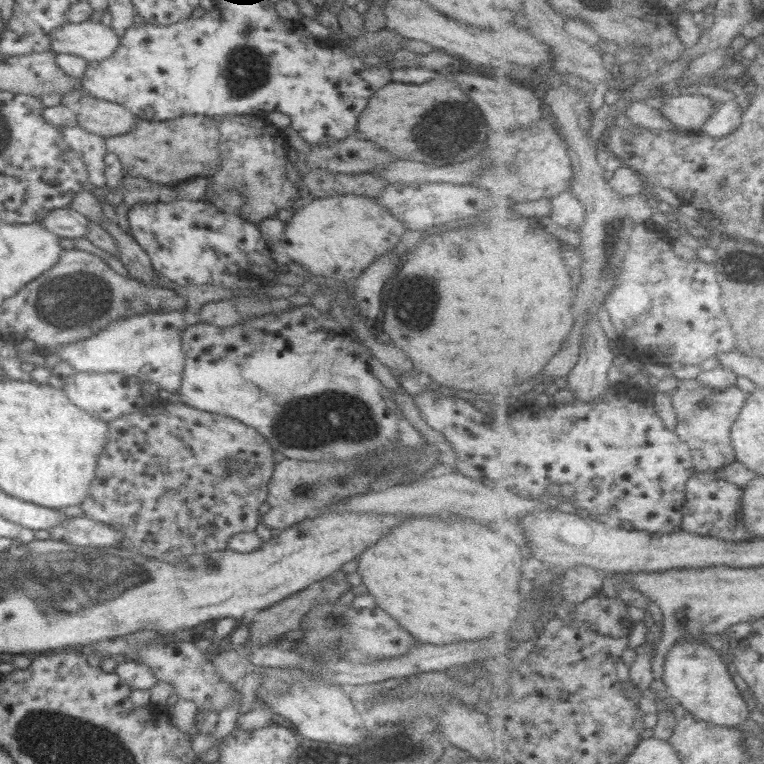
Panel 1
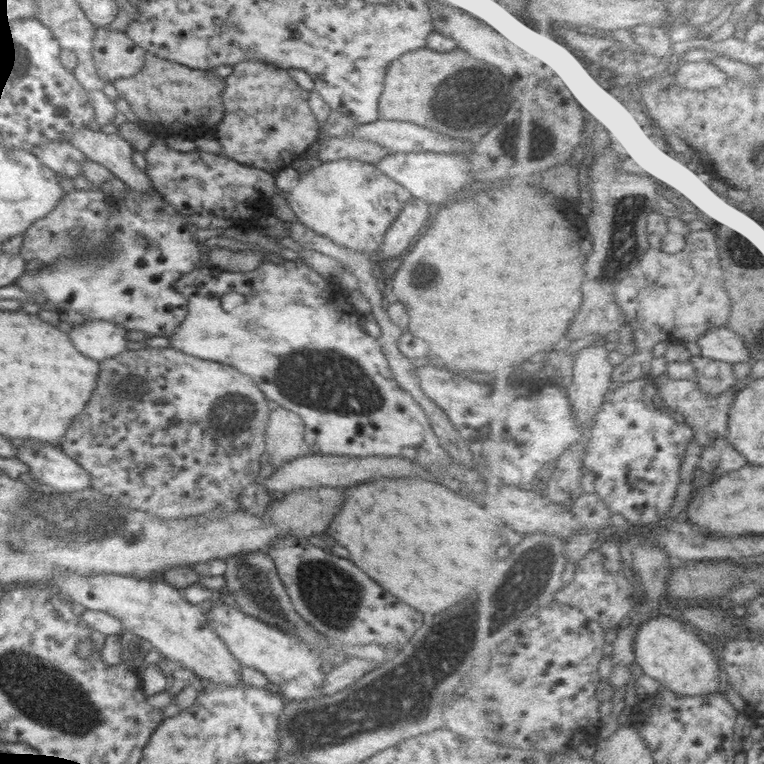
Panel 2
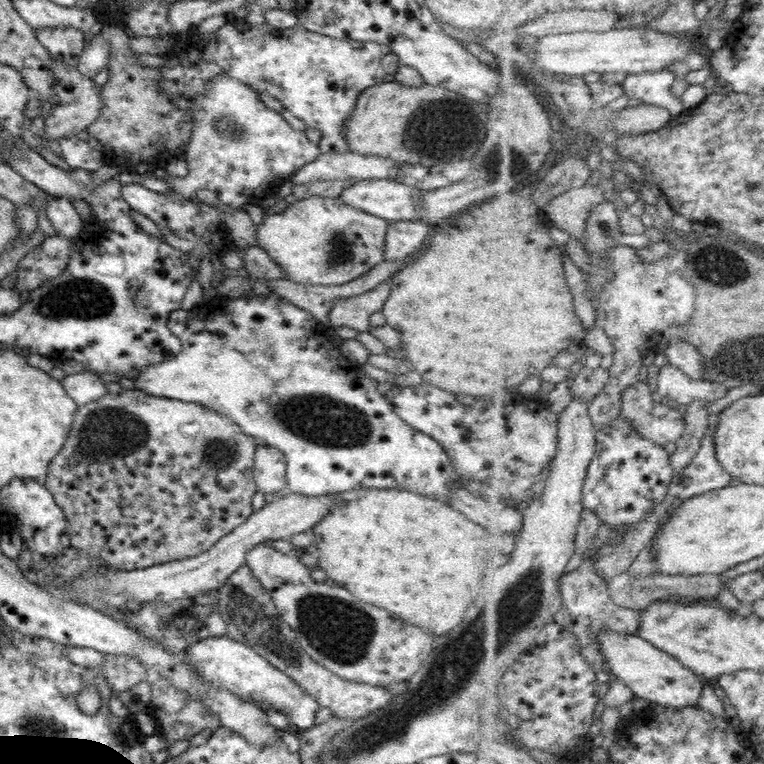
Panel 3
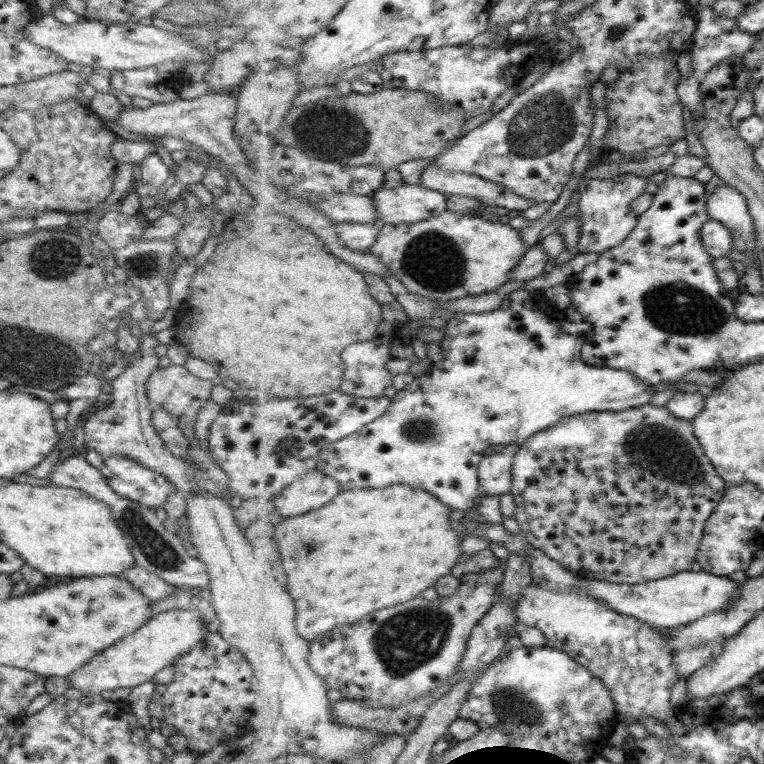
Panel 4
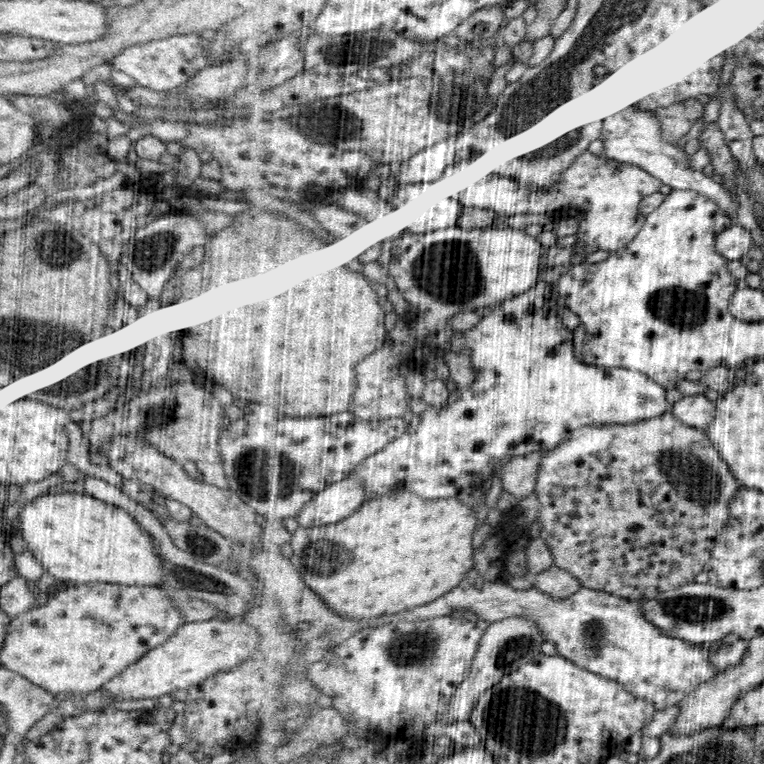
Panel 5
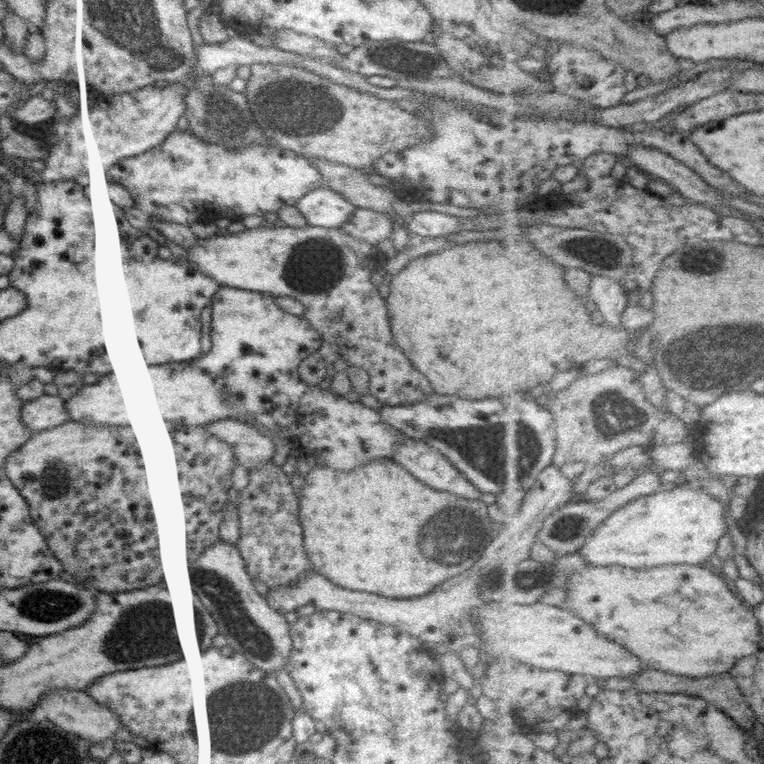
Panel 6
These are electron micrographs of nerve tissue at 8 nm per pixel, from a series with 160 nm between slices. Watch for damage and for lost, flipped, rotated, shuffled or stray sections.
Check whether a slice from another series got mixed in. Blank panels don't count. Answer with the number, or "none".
none

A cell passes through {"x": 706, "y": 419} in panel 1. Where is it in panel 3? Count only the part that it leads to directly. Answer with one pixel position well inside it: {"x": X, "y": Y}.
{"x": 661, "y": 424}

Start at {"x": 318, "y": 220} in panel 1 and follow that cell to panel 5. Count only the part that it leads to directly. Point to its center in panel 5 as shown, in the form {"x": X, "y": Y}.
{"x": 449, "y": 271}

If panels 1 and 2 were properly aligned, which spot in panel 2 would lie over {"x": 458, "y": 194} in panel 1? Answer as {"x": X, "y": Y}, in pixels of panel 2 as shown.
{"x": 479, "y": 165}

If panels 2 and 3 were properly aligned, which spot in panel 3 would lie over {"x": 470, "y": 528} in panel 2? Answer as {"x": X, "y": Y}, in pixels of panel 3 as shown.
{"x": 473, "y": 547}

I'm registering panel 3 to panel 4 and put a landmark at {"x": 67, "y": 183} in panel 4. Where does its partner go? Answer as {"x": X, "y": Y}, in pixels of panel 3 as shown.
{"x": 700, "y": 188}

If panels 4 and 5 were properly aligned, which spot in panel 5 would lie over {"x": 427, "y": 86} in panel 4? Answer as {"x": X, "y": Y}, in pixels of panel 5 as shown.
{"x": 422, "y": 77}

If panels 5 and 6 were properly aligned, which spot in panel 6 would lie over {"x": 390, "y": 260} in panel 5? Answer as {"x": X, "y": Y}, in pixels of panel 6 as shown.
{"x": 382, "y": 251}

